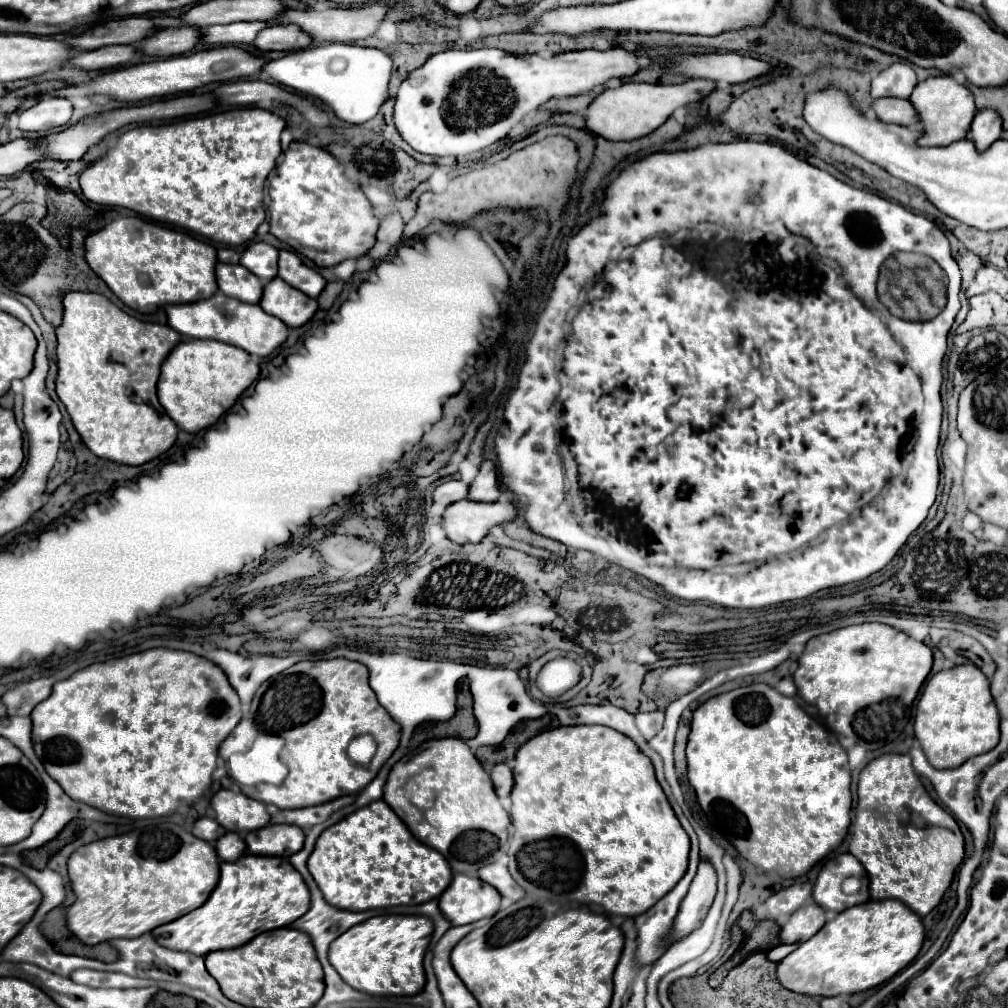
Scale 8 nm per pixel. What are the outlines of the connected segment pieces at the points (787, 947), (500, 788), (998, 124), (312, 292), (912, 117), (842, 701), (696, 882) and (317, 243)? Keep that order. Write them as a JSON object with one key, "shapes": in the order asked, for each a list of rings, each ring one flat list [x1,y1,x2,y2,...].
{"shapes":[[[780,944,768,952,768,958,772,958,772,962,782,962,796,948,798,948,798,944]],[[496,764,492,768,492,782,494,782,494,790,500,798,510,796,512,786,514,786,514,774,510,770,508,764]],[[982,108,974,116,970,138,974,140,978,150,986,150,994,140,1000,138,1000,130,1002,130,1002,118,1000,118,998,110]],[[280,250,278,276,284,278,284,282,288,282,290,286,296,286,296,290,312,298,316,298,326,284,326,280,318,272,304,266,302,260,294,252,288,252,288,250]],[[878,98,874,100,874,112,882,122,918,126,920,118,910,100,904,98]],[[872,622,846,626,810,638,804,654,798,658,798,668,792,678,798,688,798,696,806,704,818,708,818,714,828,730,852,738,866,750,876,750,898,738,904,726,910,722,914,698,924,678,928,676,930,668,932,668,932,650,924,642,914,640,892,626]],[[702,858,698,872,690,884,686,898,680,904,680,912,674,922,676,940,700,926,700,922,704,920,704,916,712,904,714,894,716,894,716,870,710,860]],[[292,142,284,152,284,162,276,168,276,176,270,182,270,232,292,246,302,256,310,258,316,266,336,266,348,258,362,258,376,242,378,218,358,182,352,182,344,174,344,166,336,162,326,150,310,146,306,142]]]}

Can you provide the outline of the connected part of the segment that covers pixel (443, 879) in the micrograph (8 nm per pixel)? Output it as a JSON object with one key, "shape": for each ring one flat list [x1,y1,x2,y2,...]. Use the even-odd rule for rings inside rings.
{"shape":[[384,800,372,802,370,806,364,806,348,818,340,820,338,824,326,828,316,840,316,848,308,858,308,870,312,872,326,902,352,912,390,908,398,904,424,904,432,898,438,898,452,882,452,870,448,862,444,862,444,856,414,838,412,832,404,826,404,822,400,822,400,818,396,818,394,810,388,808]]}

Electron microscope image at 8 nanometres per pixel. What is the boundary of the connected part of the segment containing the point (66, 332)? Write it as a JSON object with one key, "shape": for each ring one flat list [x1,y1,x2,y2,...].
{"shape":[[68,292,56,338,56,394,90,452,118,464,140,466,174,444,178,428,158,402,156,382,162,360,180,340,176,330,140,322,102,294]]}

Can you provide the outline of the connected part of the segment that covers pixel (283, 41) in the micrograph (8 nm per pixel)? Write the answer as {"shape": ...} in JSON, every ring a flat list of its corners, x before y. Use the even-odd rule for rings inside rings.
{"shape":[[268,26,264,28,256,40,252,42,254,48,268,52,268,50,300,50,312,46,312,40,298,28,298,26]]}

